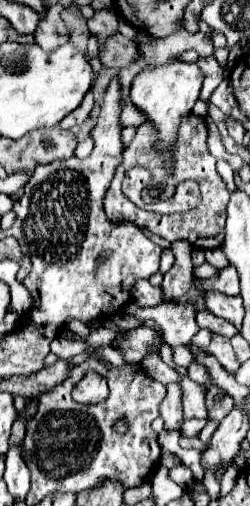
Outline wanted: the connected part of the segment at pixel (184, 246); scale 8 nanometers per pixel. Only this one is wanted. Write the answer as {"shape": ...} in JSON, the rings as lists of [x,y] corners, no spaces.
{"shape":[[[172,243],[172,251],[176,263],[168,273],[164,273],[164,281],[162,281],[162,293],[166,303],[176,301],[178,297],[186,297],[194,281],[194,265],[190,257],[192,247],[188,247],[188,243]]]}

